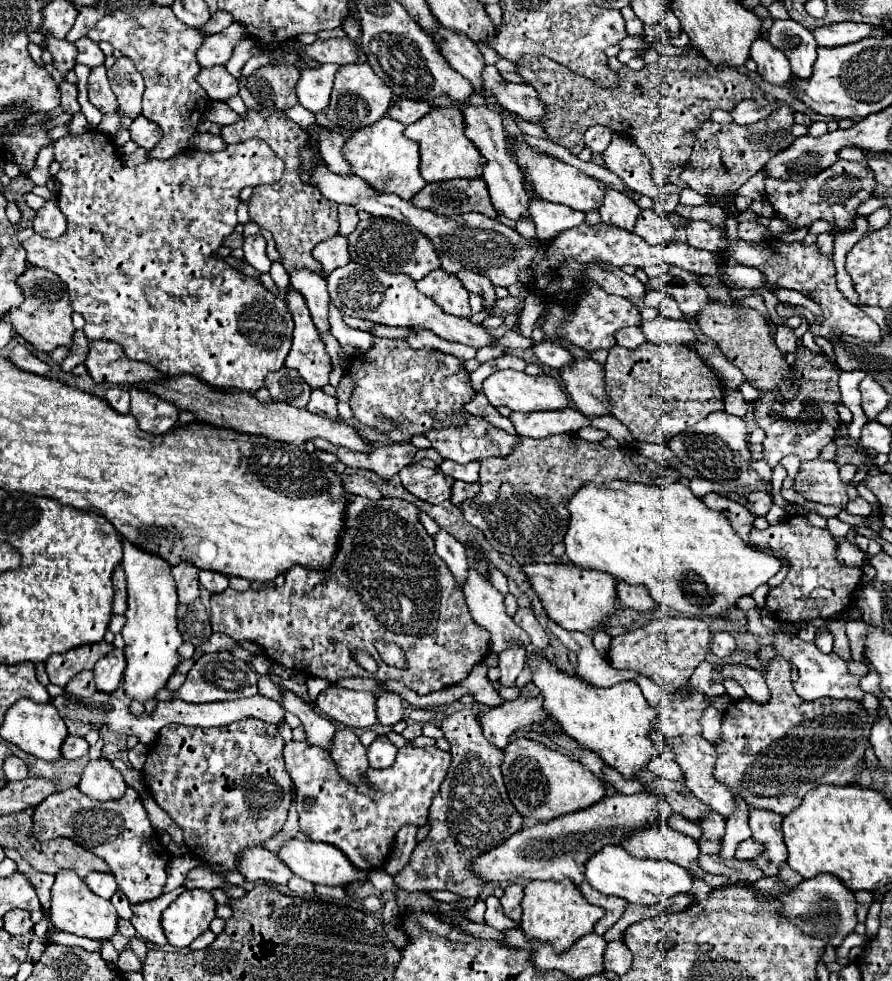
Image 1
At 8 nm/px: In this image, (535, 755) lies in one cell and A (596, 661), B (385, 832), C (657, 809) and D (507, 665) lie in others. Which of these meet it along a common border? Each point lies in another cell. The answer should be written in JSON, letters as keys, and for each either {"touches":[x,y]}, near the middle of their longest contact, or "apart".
{"A":"apart","B":"apart","C":{"touches":[575,811]},"D":"apart"}

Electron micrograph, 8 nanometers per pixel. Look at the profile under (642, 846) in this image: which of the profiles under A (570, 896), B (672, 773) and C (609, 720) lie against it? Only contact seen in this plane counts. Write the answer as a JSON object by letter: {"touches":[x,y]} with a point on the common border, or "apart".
{"A":"apart","B":"apart","C":"apart"}

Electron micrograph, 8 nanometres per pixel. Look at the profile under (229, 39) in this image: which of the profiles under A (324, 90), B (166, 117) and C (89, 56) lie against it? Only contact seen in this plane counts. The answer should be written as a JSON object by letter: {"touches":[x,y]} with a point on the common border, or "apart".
{"A":"apart","B":{"touches":[196,52]},"C":"apart"}

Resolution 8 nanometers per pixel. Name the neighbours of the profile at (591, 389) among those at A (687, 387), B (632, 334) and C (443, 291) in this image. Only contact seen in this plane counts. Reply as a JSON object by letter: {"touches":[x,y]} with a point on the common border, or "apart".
{"A":{"touches":[605,391]},"B":"apart","C":"apart"}

